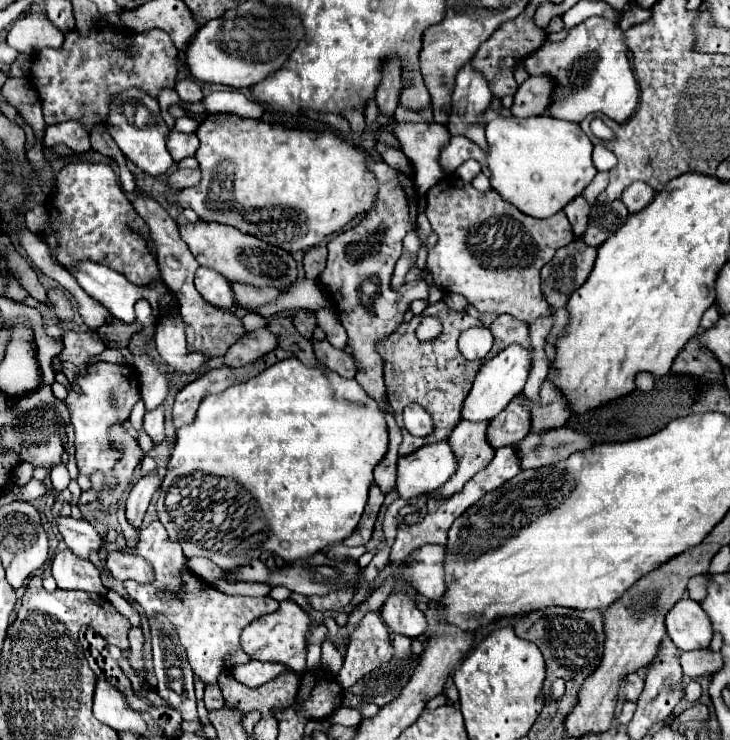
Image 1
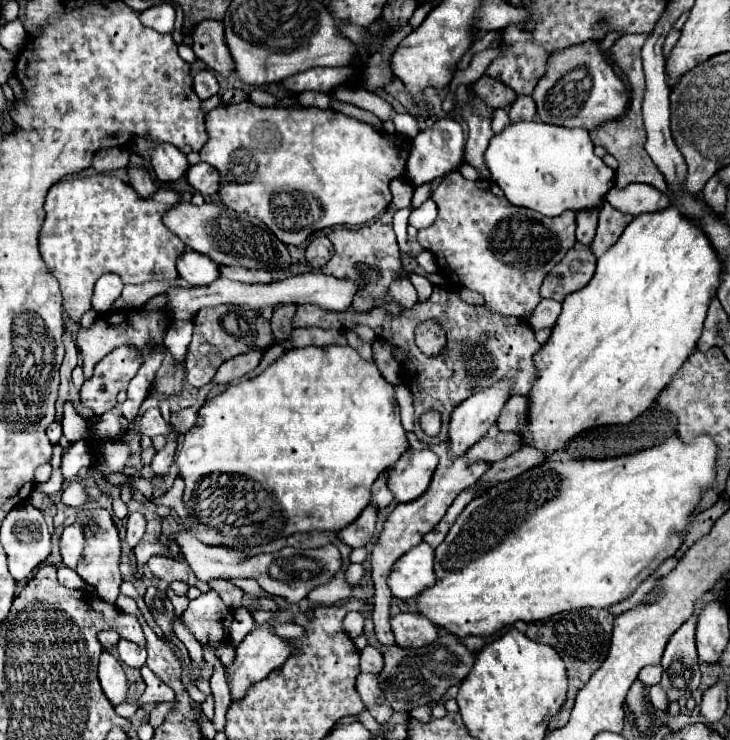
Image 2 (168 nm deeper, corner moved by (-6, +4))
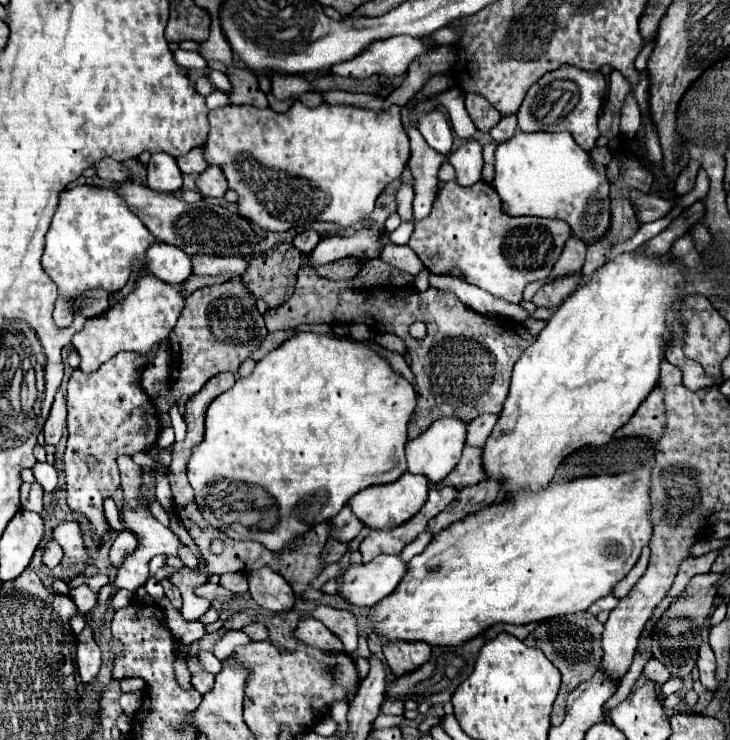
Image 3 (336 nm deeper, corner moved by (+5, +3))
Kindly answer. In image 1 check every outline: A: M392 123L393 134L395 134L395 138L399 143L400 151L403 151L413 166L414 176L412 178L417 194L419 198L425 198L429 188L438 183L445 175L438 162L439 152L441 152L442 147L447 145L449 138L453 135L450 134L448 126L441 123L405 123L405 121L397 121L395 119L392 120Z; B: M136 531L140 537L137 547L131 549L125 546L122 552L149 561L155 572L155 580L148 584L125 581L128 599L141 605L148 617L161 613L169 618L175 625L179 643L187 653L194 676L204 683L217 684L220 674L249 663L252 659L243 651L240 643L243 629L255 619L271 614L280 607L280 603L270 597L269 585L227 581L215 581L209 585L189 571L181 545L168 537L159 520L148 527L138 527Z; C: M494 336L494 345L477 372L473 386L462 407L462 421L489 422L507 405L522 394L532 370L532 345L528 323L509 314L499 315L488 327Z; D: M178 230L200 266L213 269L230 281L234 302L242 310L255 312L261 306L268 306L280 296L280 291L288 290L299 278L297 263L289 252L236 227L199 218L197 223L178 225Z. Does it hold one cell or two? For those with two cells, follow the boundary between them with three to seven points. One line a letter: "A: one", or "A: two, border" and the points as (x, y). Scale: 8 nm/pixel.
A: one
B: two, border (211, 585), (231, 595), (268, 595)
C: two, border (530, 349), (513, 343), (485, 360)
D: two, border (230, 283), (237, 281), (255, 286), (274, 286), (280, 290)

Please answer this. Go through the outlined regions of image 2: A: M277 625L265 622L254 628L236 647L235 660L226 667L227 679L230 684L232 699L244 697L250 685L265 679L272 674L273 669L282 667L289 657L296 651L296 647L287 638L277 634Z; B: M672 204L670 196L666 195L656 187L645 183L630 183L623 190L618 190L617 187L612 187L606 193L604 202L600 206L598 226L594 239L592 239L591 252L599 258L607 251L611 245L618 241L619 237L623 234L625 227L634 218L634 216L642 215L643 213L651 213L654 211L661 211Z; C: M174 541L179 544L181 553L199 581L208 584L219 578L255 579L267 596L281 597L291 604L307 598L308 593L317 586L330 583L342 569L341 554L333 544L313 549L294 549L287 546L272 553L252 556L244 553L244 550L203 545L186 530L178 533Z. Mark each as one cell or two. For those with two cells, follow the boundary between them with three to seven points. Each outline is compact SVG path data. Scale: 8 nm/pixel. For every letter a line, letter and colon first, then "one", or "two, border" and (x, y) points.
A: one
B: two, border (604, 200), (613, 207), (634, 215)
C: one

